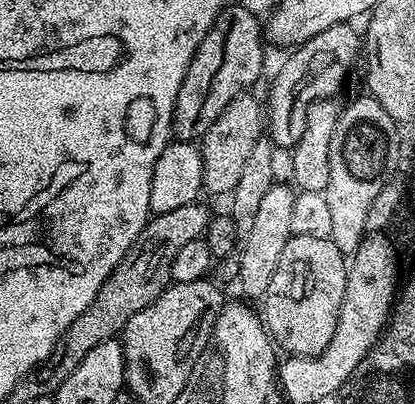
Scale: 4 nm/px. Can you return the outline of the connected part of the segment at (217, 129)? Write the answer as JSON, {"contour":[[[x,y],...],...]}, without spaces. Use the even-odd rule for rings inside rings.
{"contour":[[[245,92],[229,104],[210,124],[208,131],[204,133],[199,143],[200,155],[202,156],[202,176],[204,177],[204,190],[212,194],[231,195],[232,189],[238,184],[242,168],[246,164],[254,144],[262,136],[266,126],[266,114],[262,109],[262,102],[255,98],[255,93]]]}

